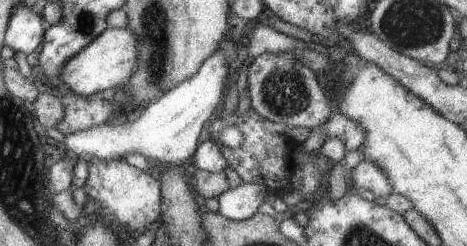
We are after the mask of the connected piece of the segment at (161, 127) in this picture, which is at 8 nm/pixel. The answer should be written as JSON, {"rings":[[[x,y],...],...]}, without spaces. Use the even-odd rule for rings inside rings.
{"rings":[[[218,49],[205,59],[195,76],[165,92],[159,100],[148,103],[134,122],[103,123],[89,130],[69,133],[63,140],[63,147],[73,152],[76,159],[83,158],[88,163],[95,158],[119,160],[131,152],[139,152],[141,156],[155,160],[161,166],[181,166],[187,159],[192,158],[197,150],[200,144],[199,134],[223,98],[230,71],[224,52]]]}

